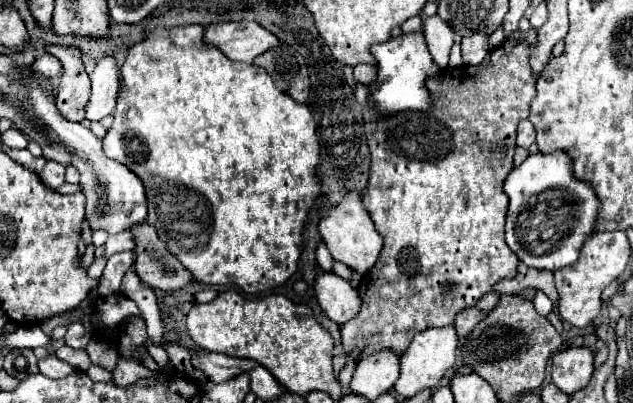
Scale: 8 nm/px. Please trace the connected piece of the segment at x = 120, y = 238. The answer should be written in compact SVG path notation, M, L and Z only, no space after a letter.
M129 232L111 234L105 242L105 256L111 256L111 254L121 252L121 250L133 250L133 238Z

